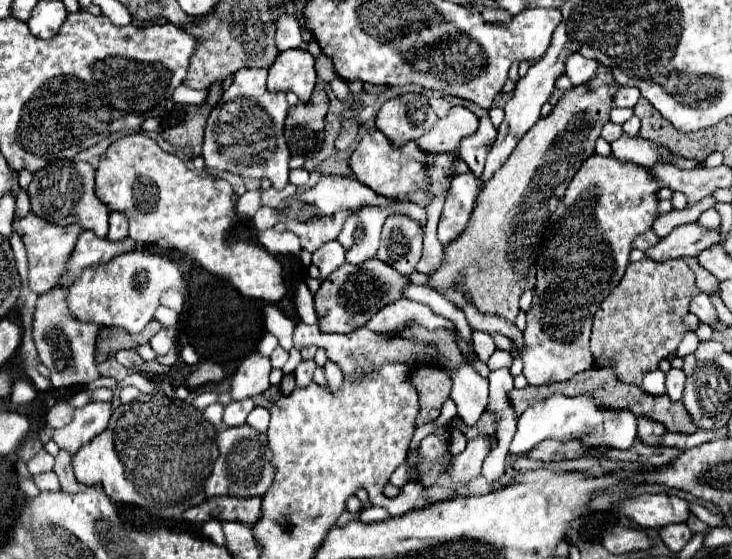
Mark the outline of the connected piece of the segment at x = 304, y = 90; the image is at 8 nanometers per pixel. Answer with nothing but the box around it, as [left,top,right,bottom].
[268,49,316,103]

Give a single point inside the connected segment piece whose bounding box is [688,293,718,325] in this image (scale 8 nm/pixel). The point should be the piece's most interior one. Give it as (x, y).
(701, 307)

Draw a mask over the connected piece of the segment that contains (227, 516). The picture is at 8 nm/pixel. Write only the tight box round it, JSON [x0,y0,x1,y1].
[184,497,260,525]

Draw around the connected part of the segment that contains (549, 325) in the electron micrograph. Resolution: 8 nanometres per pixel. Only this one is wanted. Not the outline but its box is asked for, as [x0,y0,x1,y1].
[520,155,660,385]

